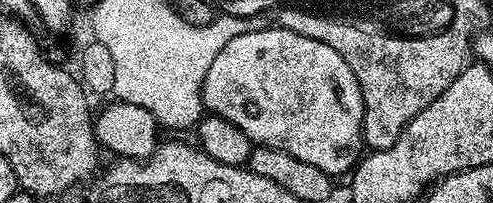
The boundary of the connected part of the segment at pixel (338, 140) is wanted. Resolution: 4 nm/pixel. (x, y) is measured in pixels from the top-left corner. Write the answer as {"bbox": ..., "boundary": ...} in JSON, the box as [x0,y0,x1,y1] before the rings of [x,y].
{"bbox":[200,27,364,175],"boundary":[[[279,27],[238,35],[238,39],[230,39],[230,43],[218,51],[206,73],[200,96],[203,108],[211,116],[229,121],[256,145],[281,149],[294,155],[294,159],[302,159],[302,163],[310,163],[333,175],[347,174],[361,160],[364,100],[358,79],[354,79],[350,63],[346,63],[334,47],[326,47],[326,43],[318,43],[318,39],[306,39],[306,35]]]}

